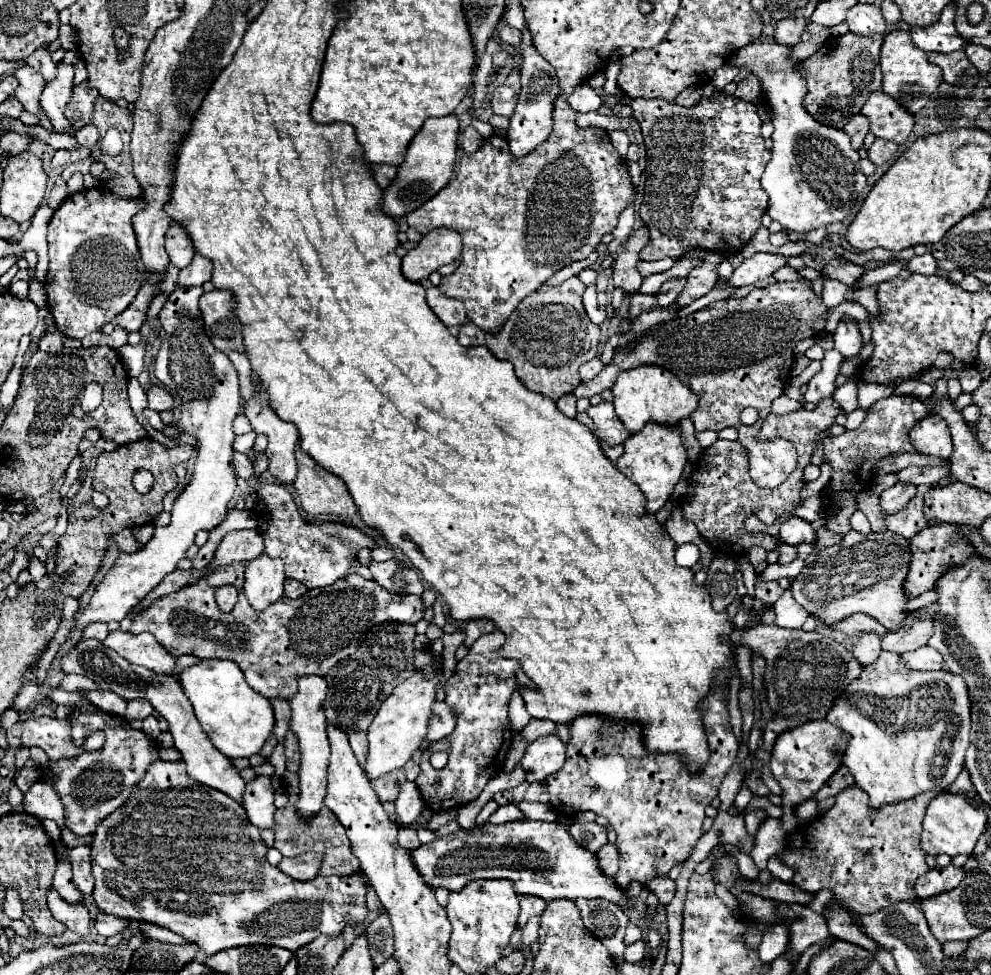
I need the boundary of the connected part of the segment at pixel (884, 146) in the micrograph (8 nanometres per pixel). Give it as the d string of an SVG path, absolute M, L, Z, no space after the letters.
M876 139L872 143L872 147L868 149L868 159L874 165L884 165L896 151L898 151L898 145L896 143L890 143L886 139Z

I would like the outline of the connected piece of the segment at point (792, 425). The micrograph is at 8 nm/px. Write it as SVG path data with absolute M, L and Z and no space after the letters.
M834 399L820 401L814 411L798 409L784 415L768 415L764 419L764 425L760 429L762 439L774 439L784 437L790 439L796 449L798 457L812 457L818 435L828 431L834 425L834 417L840 413L840 405Z

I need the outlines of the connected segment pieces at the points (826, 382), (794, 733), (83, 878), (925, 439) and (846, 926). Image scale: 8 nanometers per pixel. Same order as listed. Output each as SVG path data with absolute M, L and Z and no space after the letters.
M836 349L826 351L826 357L822 361L822 369L808 383L808 391L804 395L806 401L818 403L820 399L832 397L832 393L836 389L836 377L838 377L842 361L844 361L844 357Z
M810 721L800 727L794 727L782 733L776 739L770 769L784 789L784 815L781 817L782 828L786 833L793 833L797 829L797 819L794 815L794 805L802 803L816 795L816 791L826 783L826 779L842 765L842 751L846 749L846 733L828 721Z
M58 843L56 845L56 855L58 857L68 857L68 861L72 863L74 885L84 895L90 895L92 889L94 889L94 877L92 877L92 865L90 865L90 845L68 849L68 847Z
M928 415L928 419L918 421L910 431L910 441L914 449L924 455L948 459L952 455L952 439L946 421L940 415Z
M832 907L832 913L826 917L826 925L828 925L828 931L834 935L834 937L838 937L838 939L842 939L842 941L850 941L850 943L854 943L854 945L860 945L860 947L864 947L864 949L868 949L870 953L876 953L878 949L876 949L876 943L870 939L870 937L866 937L856 925L854 925L854 921L850 919L850 915L846 913L846 911L842 911L842 907Z

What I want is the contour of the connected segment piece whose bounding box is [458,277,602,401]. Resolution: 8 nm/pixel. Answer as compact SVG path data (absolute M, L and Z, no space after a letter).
M570 277L558 287L542 285L518 305L500 333L486 333L472 321L466 321L460 327L458 341L462 347L488 347L494 357L506 359L514 365L516 377L524 387L558 401L578 387L578 367L598 355L602 331L588 319L584 311L582 293L585 289L586 286L578 277Z

